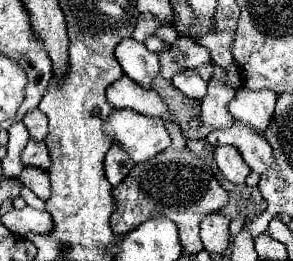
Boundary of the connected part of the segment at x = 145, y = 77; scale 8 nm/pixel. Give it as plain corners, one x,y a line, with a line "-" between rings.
126,38
116,46
116,60
120,62
124,74
144,88
148,88
152,78
158,76
158,54
150,52
134,38

